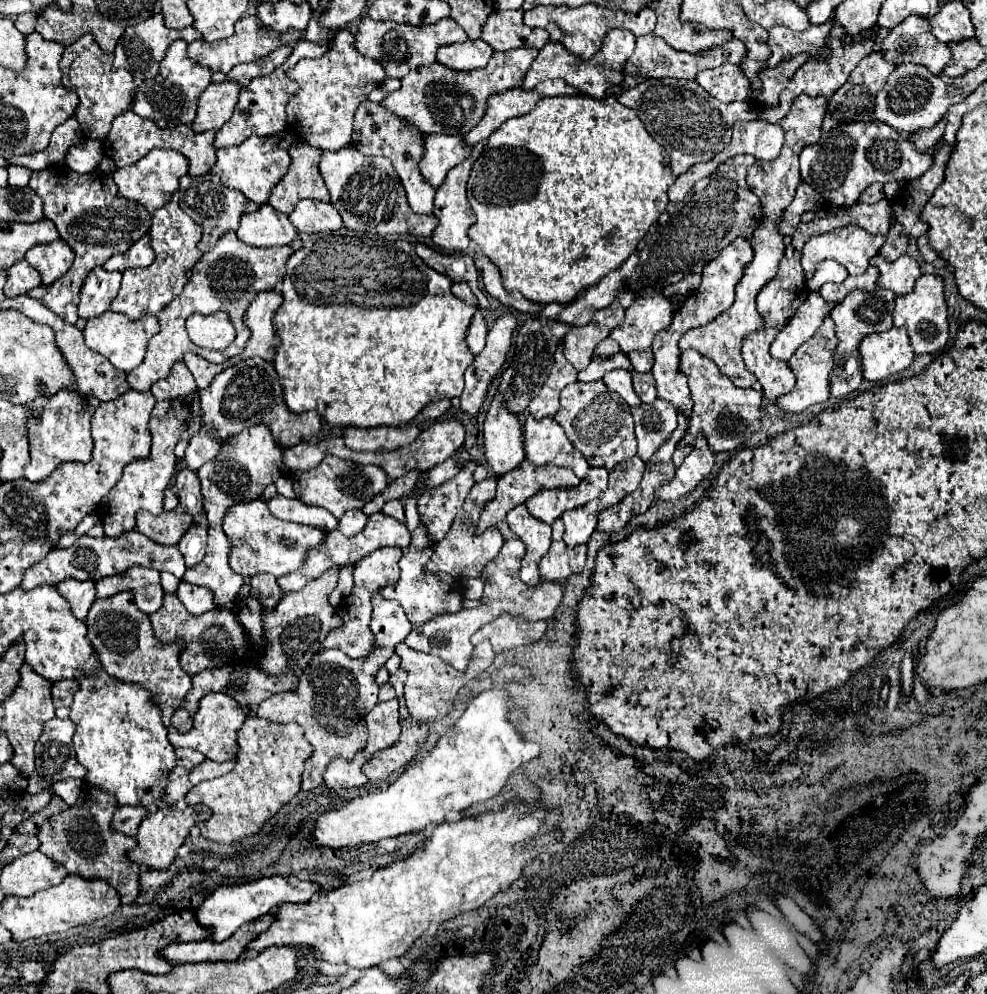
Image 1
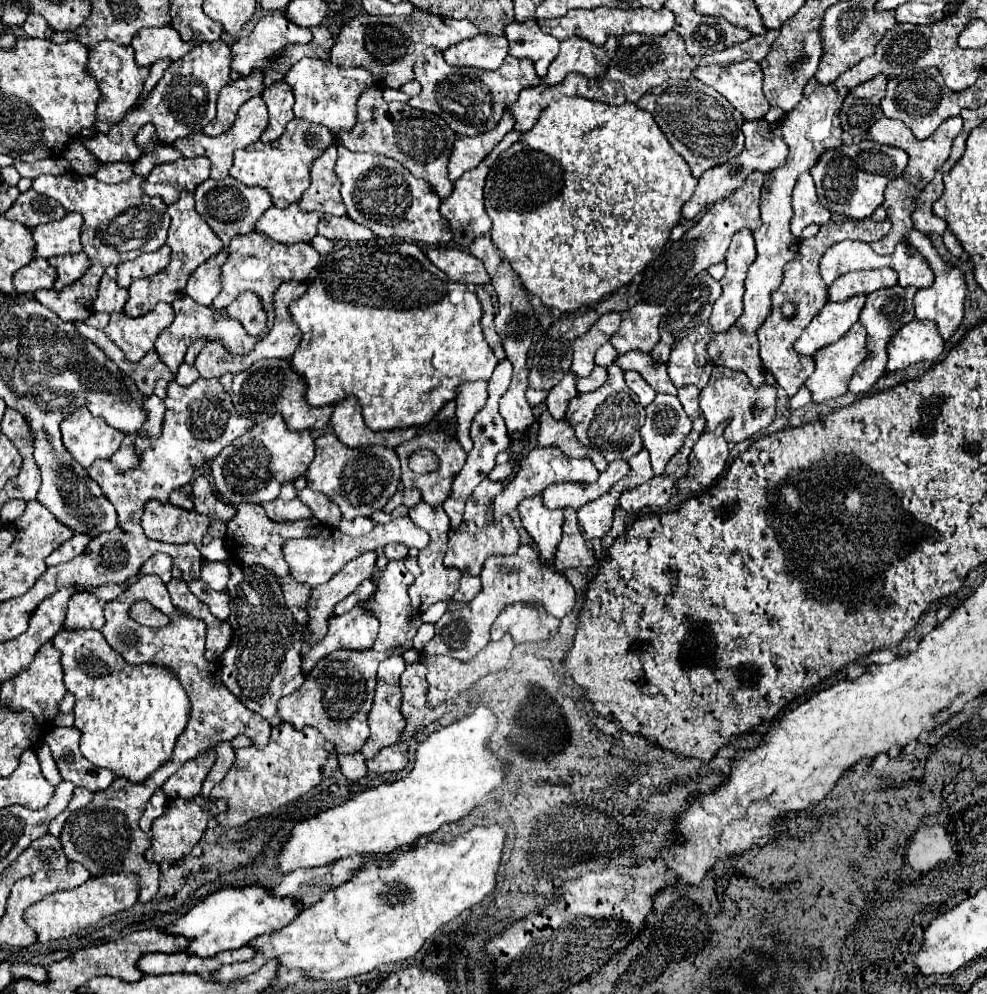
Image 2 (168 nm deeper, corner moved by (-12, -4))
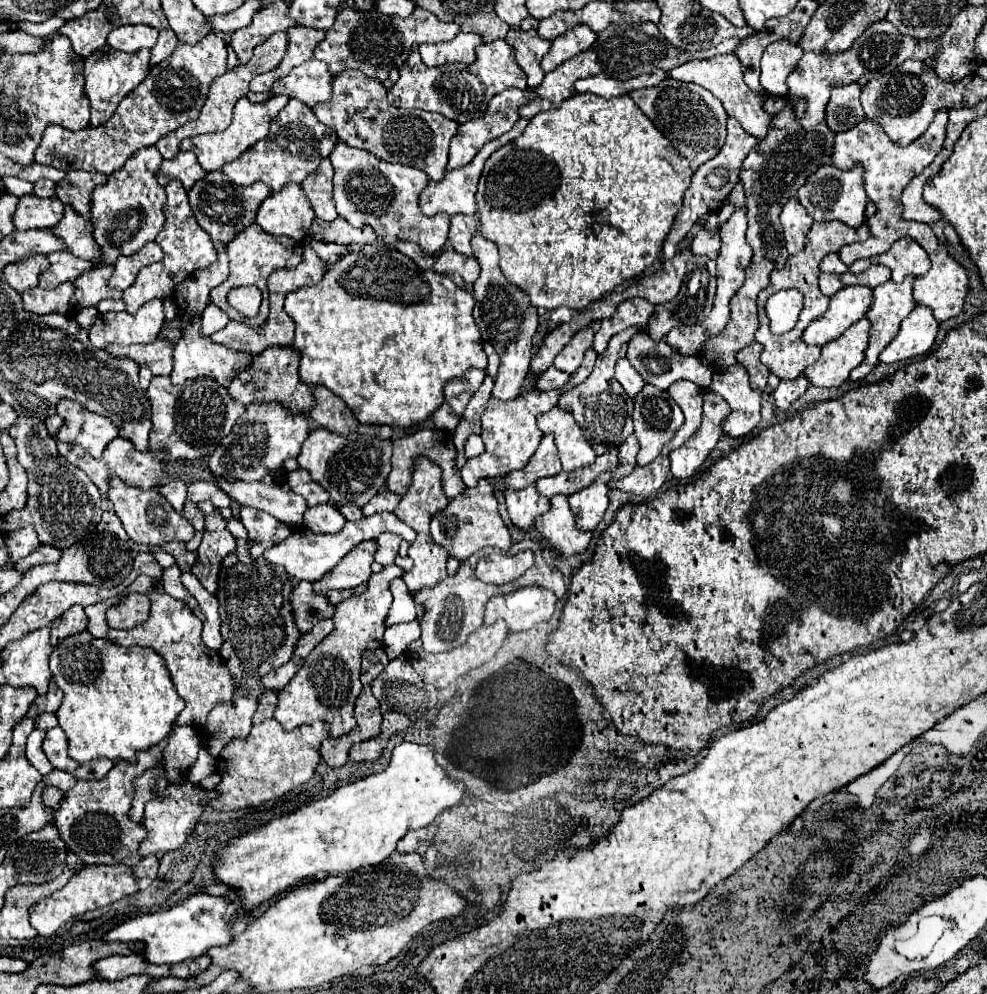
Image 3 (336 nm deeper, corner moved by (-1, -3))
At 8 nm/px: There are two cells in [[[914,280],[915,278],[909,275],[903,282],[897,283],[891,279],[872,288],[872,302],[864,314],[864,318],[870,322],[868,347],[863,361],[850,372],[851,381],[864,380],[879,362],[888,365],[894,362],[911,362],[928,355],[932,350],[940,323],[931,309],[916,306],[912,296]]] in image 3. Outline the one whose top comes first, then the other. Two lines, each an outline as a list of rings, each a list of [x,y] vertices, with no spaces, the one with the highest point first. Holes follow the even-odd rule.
[[[909,275],[903,282],[897,283],[891,279],[884,284],[880,284],[880,286],[876,288],[872,288],[872,302],[869,305],[869,309],[867,309],[867,312],[864,314],[864,318],[870,322],[868,347],[866,348],[863,361],[850,372],[851,381],[861,382],[872,370],[874,370],[875,365],[880,362],[879,355],[881,351],[893,341],[893,338],[897,337],[901,321],[915,309],[916,304],[912,296],[912,285],[914,280],[915,278]]]
[[[915,305],[915,309],[901,321],[897,337],[881,351],[880,362],[892,365],[894,362],[911,362],[928,355],[939,326],[931,309]]]

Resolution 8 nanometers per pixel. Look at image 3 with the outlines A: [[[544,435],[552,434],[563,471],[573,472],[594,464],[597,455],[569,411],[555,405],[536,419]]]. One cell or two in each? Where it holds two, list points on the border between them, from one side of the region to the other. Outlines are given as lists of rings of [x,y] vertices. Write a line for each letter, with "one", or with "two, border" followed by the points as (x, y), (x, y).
A: one

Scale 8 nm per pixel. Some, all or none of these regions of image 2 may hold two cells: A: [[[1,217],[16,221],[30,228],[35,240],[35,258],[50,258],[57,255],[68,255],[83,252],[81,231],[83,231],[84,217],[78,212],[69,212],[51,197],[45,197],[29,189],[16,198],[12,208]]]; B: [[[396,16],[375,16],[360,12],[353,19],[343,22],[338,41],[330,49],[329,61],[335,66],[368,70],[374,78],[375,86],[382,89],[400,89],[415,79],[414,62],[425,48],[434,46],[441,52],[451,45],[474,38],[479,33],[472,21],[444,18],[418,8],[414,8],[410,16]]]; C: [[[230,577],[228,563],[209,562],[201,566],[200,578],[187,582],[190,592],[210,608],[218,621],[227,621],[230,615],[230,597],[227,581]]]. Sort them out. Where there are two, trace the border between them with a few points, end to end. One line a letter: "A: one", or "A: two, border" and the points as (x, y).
A: two, border (69, 212), (61, 218), (44, 222), (31, 230)
B: one
C: two, border (198, 578), (201, 578), (216, 590), (226, 591)

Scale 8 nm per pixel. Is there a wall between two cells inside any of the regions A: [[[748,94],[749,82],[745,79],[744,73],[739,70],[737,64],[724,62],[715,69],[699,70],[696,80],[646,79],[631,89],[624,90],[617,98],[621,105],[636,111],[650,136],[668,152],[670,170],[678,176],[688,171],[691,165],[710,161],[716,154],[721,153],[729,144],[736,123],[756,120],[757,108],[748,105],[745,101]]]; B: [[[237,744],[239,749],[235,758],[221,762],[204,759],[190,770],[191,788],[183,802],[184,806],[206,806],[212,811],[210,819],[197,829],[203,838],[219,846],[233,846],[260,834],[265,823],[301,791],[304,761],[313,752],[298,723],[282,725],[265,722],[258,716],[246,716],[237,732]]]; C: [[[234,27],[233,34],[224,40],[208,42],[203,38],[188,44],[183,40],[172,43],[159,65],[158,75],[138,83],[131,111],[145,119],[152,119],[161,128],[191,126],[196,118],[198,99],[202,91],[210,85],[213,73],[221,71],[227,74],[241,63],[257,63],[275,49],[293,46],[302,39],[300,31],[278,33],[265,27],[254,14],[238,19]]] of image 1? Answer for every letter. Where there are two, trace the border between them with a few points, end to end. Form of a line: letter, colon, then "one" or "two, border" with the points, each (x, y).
A: two, border (695, 81), (709, 94), (723, 102), (744, 100)
B: two, border (235, 758), (235, 765), (223, 775), (201, 780), (191, 786)
C: two, border (187, 44), (187, 54), (194, 61), (204, 65), (212, 73)

